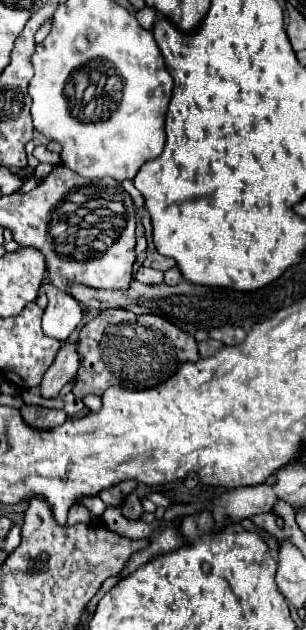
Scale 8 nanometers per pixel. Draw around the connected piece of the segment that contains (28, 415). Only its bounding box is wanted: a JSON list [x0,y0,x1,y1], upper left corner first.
[20,405,66,431]

